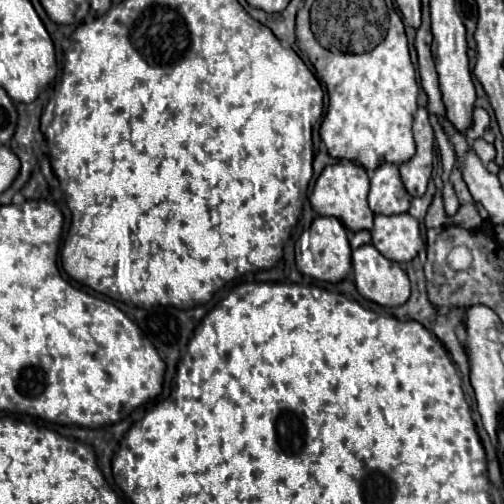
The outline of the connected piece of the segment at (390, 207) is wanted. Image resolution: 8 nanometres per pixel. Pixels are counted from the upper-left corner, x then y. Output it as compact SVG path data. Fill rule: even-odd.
M381 164L371 172L369 208L373 214L395 216L409 210L409 194L399 178L399 168L395 164Z

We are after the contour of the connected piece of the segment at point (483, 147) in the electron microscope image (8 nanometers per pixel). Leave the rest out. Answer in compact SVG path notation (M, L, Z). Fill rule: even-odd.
M479 138L479 140L475 140L475 154L483 162L491 162L491 160L495 160L495 146L489 144L489 142L485 142L483 138Z

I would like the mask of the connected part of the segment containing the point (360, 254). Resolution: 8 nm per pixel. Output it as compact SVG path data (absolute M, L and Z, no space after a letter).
M373 244L353 250L353 276L363 298L387 308L405 304L411 294L405 270L387 260Z

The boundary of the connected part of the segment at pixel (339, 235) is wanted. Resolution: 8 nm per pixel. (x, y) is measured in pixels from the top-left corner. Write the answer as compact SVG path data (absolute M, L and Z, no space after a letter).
M335 217L315 218L297 242L295 262L299 272L305 276L323 282L341 282L351 270L351 248L349 248L345 226Z

